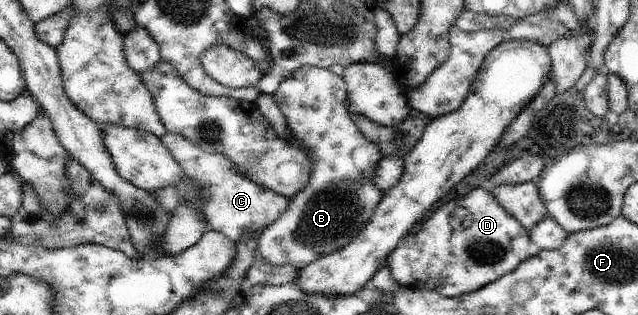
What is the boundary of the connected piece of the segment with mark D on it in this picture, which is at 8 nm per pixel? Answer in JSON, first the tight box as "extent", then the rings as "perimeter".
{"extent":[386,187,534,298],"perimeter":[[[479,187],[458,200],[442,205],[441,209],[436,210],[432,217],[423,223],[417,233],[411,232],[405,236],[386,259],[389,271],[401,286],[435,291],[441,297],[451,298],[473,293],[515,271],[523,261],[527,261],[534,254],[532,251],[529,231],[501,207],[501,203],[491,195],[491,191]]]}

